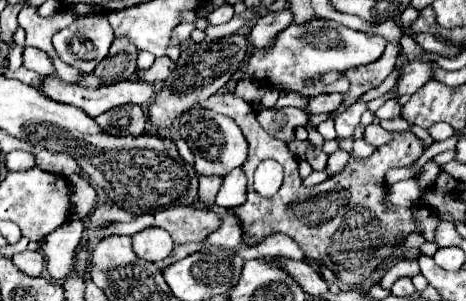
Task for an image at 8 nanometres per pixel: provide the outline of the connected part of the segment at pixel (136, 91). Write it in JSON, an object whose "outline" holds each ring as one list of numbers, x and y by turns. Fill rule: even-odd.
{"outline":[[48,76,42,82,42,92,52,100,78,106,88,116,96,118,98,114,116,106,148,104,148,100,154,96,154,84,148,84,144,80,122,80,112,86,82,88,76,84,66,84,54,76]]}

